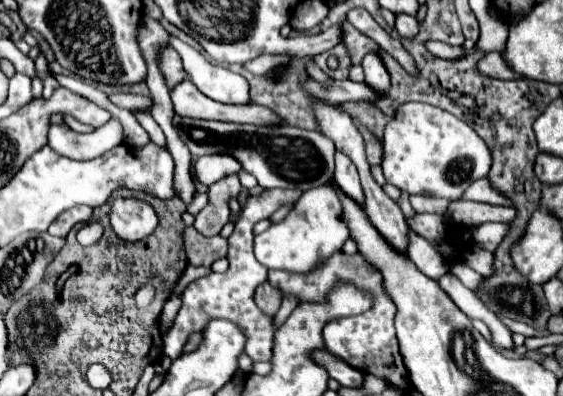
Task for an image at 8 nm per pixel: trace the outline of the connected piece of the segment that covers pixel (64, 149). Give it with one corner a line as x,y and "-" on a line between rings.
111,117
103,127
87,135
75,133
63,125
51,125
49,129
49,147
63,157
79,161
95,159
121,143
123,143
123,131
117,117

